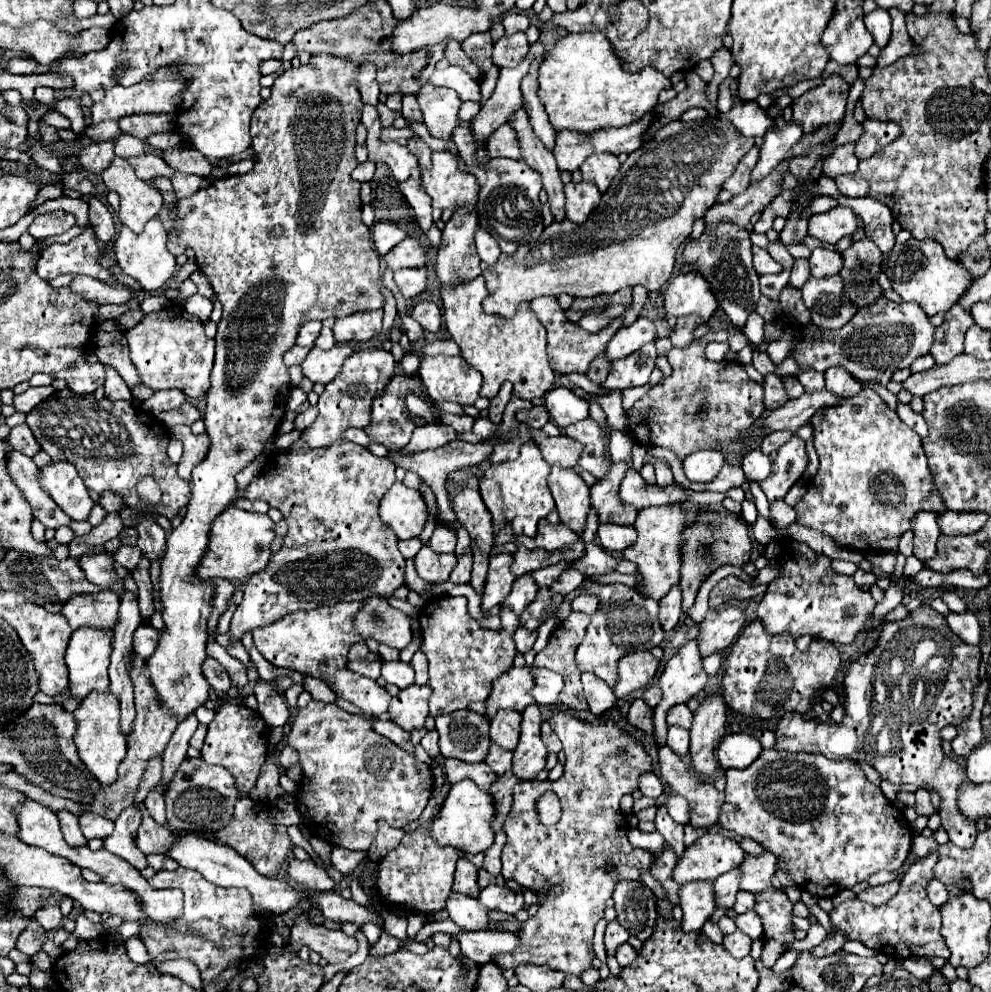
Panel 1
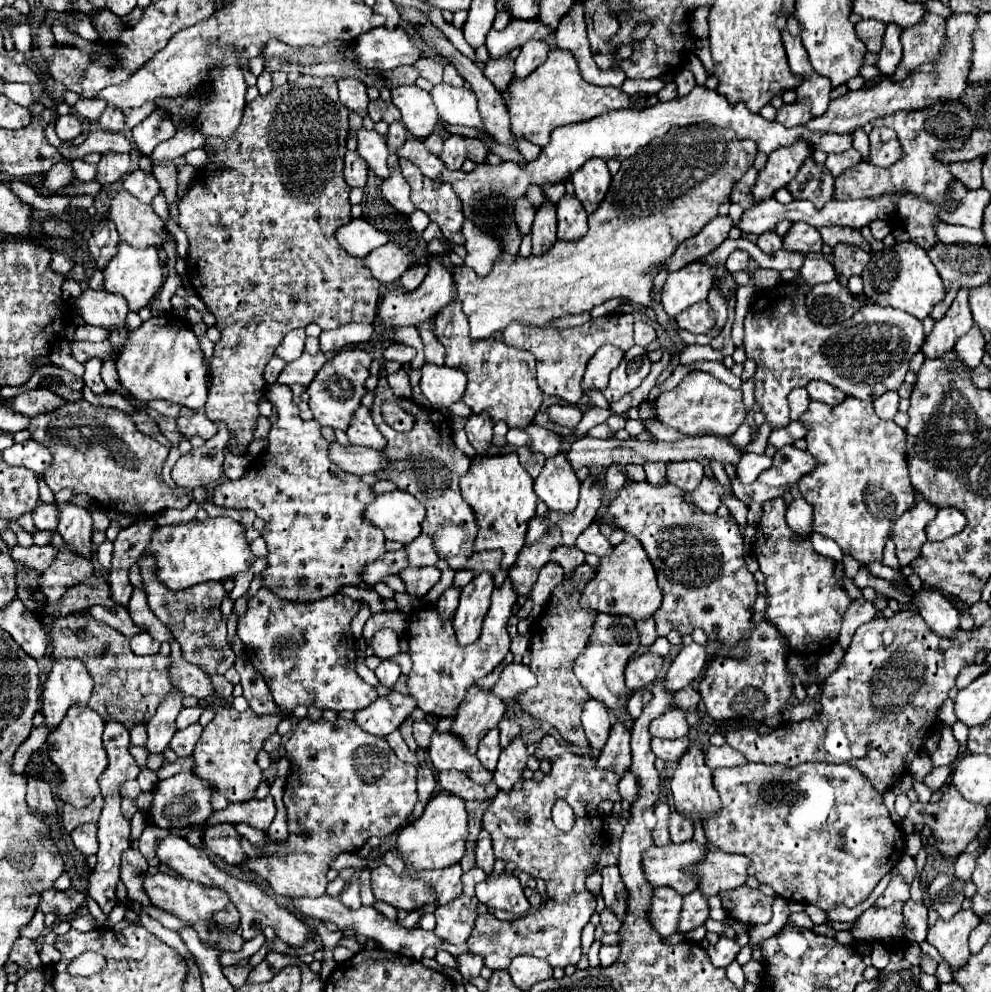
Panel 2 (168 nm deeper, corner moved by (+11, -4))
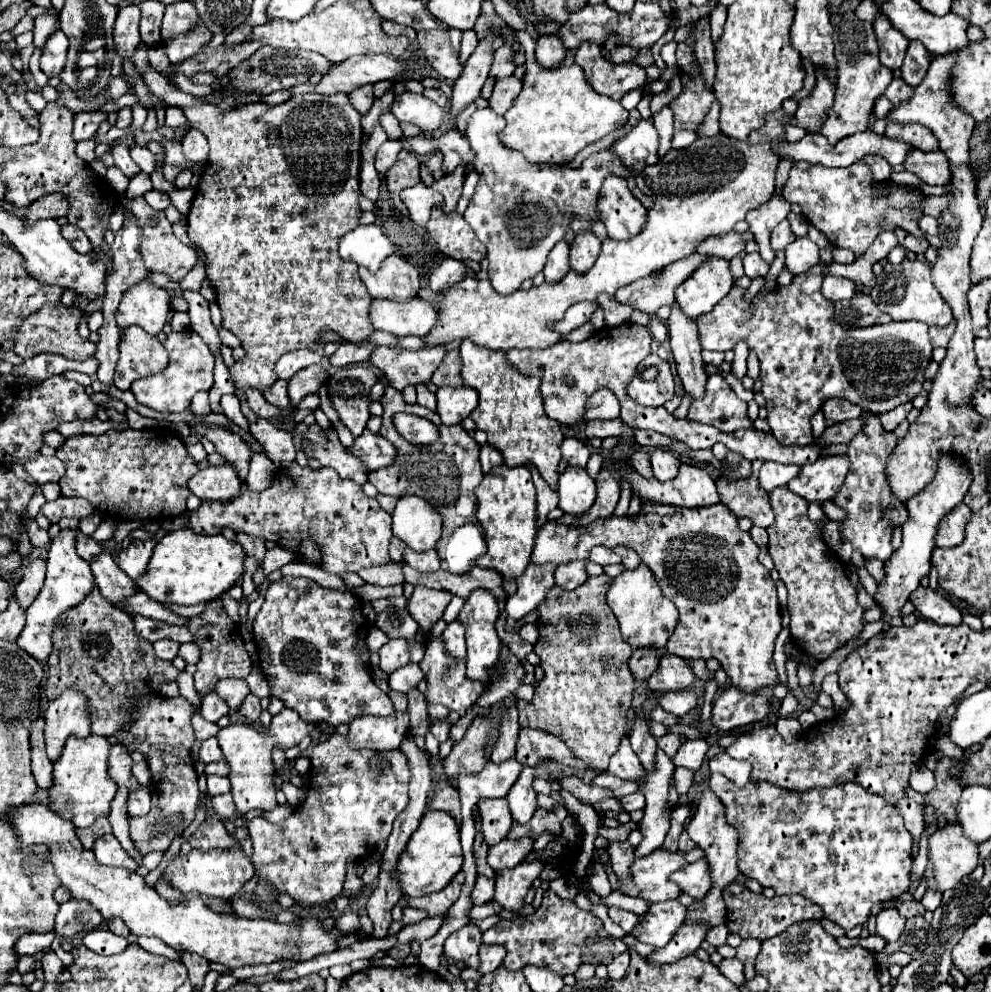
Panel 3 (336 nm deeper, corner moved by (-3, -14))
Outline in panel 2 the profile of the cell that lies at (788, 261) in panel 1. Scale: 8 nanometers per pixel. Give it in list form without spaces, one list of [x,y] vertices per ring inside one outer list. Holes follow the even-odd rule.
[[[770,230],[770,232],[764,232],[764,234],[758,238],[756,244],[758,244],[764,252],[776,252],[776,250],[782,248],[782,238],[780,238],[774,230]]]

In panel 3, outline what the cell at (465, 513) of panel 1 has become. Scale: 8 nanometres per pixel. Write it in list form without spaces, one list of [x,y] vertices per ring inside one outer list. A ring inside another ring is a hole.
[[[386,386],[386,392],[380,398],[380,402],[384,406],[380,434],[398,448],[398,456],[390,466],[370,472],[368,482],[372,482],[380,494],[390,494],[396,498],[420,496],[428,500],[444,518],[442,538],[436,544],[438,556],[442,560],[442,568],[446,568],[452,574],[466,574],[474,566],[476,558],[480,558],[486,552],[482,526],[478,526],[476,522],[476,496],[474,496],[474,488],[482,482],[484,476],[478,460],[480,446],[474,438],[468,436],[468,432],[462,426],[442,426],[436,412],[422,408],[418,404],[414,406],[406,404],[402,400],[402,394],[392,386]],[[392,410],[412,410],[412,414],[434,422],[440,430],[440,440],[428,446],[408,444],[392,424]]]

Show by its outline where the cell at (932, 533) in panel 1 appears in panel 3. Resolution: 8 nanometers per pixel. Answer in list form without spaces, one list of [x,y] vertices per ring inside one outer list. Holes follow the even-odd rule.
[[[944,456],[938,464],[938,472],[934,480],[916,496],[906,500],[906,508],[910,514],[910,520],[902,526],[902,546],[892,554],[892,558],[886,562],[886,578],[878,586],[878,598],[876,602],[884,608],[886,614],[898,616],[900,608],[908,600],[908,596],[918,588],[920,578],[928,576],[930,572],[930,554],[934,550],[934,536],[938,532],[940,520],[952,512],[958,504],[962,504],[964,494],[970,486],[970,472],[962,462],[954,456]]]

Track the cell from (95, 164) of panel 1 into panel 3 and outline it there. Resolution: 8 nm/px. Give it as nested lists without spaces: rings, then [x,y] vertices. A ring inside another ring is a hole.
[[[46,194],[46,198],[38,198],[30,204],[26,218],[28,222],[36,222],[38,218],[60,218],[70,210],[68,198],[64,194]]]

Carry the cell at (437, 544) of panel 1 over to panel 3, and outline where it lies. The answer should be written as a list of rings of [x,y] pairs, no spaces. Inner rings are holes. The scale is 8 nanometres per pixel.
[[[406,550],[404,552],[404,562],[420,572],[434,572],[440,568],[440,558],[436,554],[436,550],[426,550],[426,552],[414,552],[414,550]]]

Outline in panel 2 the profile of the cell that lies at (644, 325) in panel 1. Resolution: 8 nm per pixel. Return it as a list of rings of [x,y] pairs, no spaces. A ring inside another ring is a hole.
[[[610,344],[600,348],[600,352],[596,352],[596,356],[592,356],[592,360],[586,366],[586,372],[582,378],[584,394],[590,390],[604,390],[608,386],[610,372],[620,364],[622,356],[624,354],[618,348],[612,348]]]

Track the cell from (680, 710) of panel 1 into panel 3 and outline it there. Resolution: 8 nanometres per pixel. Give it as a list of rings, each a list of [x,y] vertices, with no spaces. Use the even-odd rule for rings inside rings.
[[[666,734],[662,738],[658,738],[658,746],[672,758],[676,754],[676,750],[680,748],[680,744],[684,742],[682,734]]]

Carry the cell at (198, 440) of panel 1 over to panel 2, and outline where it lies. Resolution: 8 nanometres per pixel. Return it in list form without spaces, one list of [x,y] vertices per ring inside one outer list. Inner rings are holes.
[[[222,423],[218,424],[218,434],[212,440],[200,448],[194,448],[176,462],[172,468],[172,480],[184,488],[214,486],[222,478],[222,450],[228,444],[228,438],[228,428]]]

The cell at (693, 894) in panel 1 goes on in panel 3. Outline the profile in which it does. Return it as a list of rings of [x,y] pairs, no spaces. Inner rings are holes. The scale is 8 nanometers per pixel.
[[[678,900],[650,904],[644,928],[642,930],[634,928],[632,934],[640,942],[662,948],[670,942],[670,936],[676,934],[678,926],[682,926],[684,920],[686,920],[686,908]]]

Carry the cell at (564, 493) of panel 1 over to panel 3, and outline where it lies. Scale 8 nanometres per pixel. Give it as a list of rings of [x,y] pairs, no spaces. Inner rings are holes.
[[[568,466],[558,480],[558,508],[566,514],[584,514],[596,500],[596,484],[580,466]]]

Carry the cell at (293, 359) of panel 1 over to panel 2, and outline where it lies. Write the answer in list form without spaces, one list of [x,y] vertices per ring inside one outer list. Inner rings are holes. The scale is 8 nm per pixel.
[[[274,356],[274,358],[266,364],[266,368],[264,368],[264,380],[266,380],[266,384],[274,384],[276,378],[278,378],[278,374],[280,374],[280,370],[282,370],[284,366],[286,366],[286,362]]]

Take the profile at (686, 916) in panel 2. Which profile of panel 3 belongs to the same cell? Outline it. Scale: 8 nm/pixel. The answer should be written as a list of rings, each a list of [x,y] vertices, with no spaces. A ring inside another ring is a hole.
[[[700,922],[684,924],[678,928],[674,938],[666,946],[662,946],[654,954],[650,954],[648,960],[654,964],[664,964],[664,962],[676,962],[688,954],[694,954],[694,950],[702,944],[708,930],[710,930],[710,926],[700,924]]]

